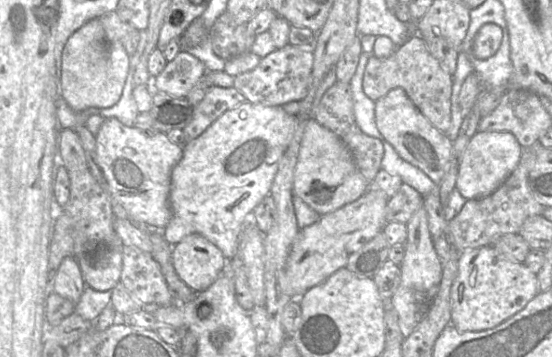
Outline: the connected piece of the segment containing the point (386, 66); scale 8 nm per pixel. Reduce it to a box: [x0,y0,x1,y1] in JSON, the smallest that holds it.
[362,34,453,134]

